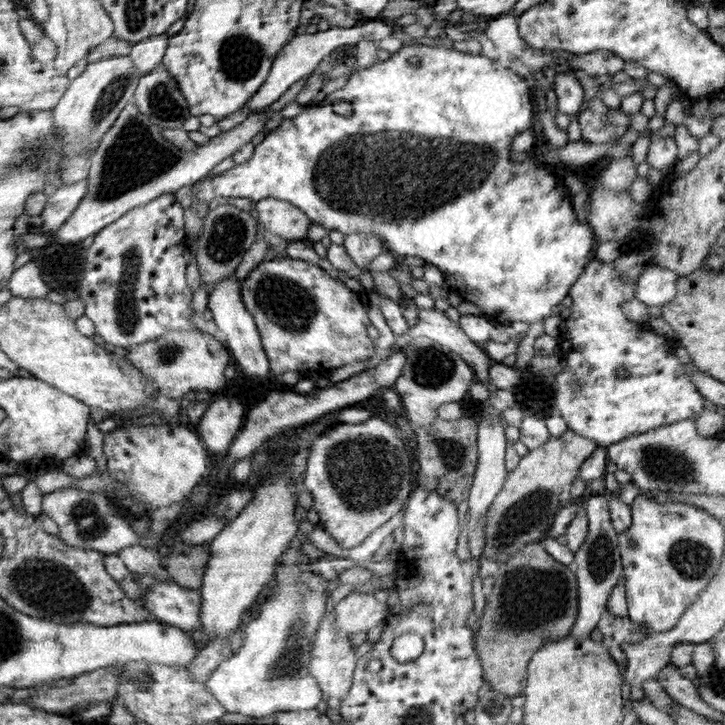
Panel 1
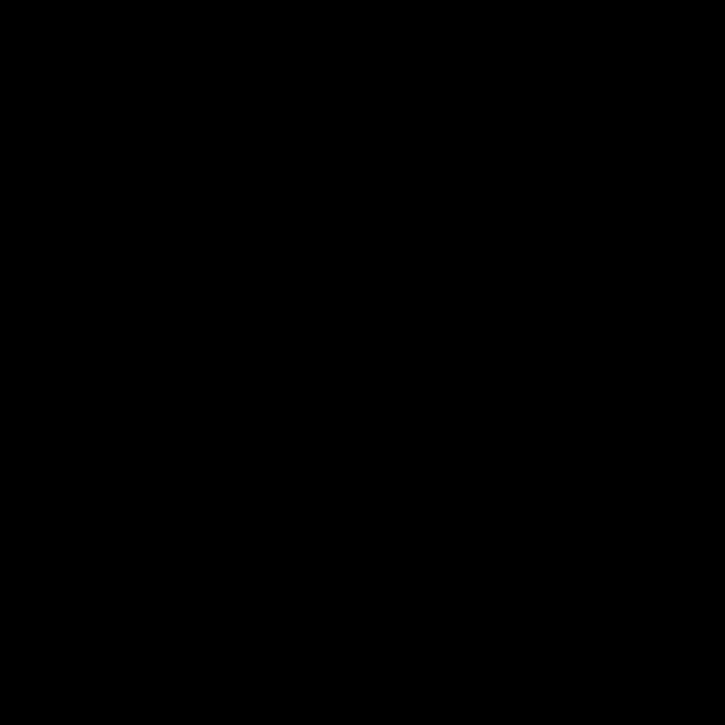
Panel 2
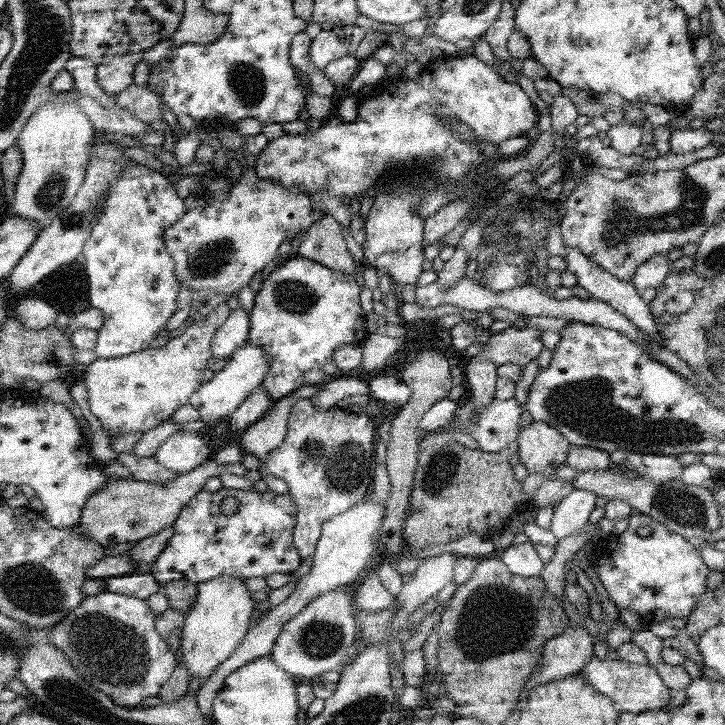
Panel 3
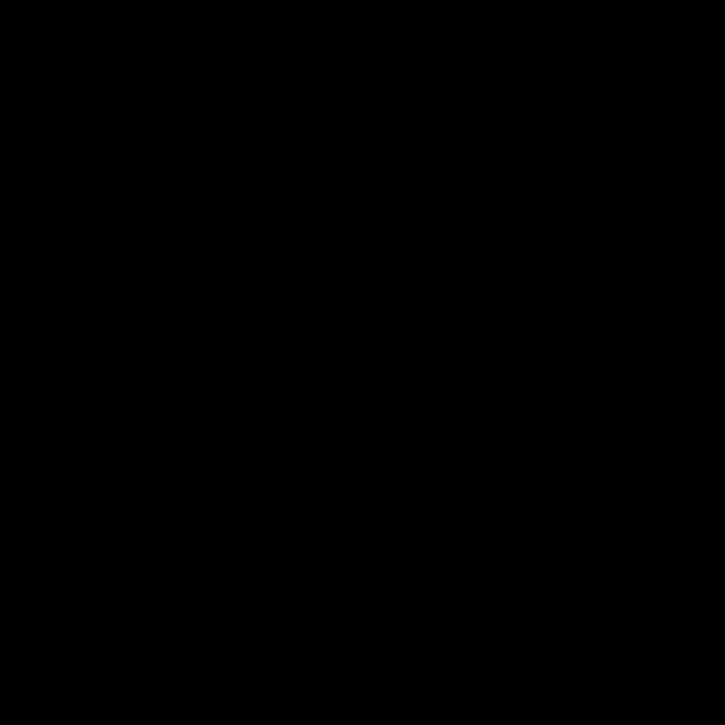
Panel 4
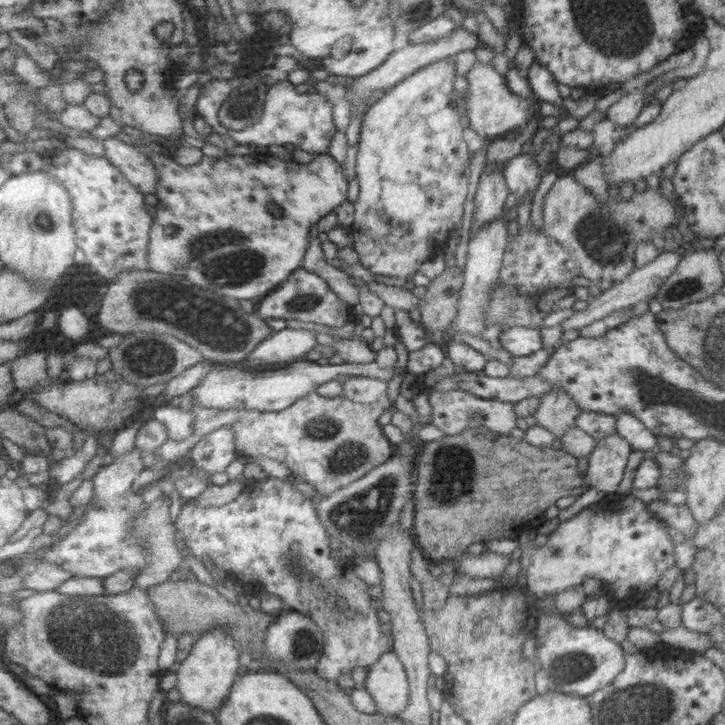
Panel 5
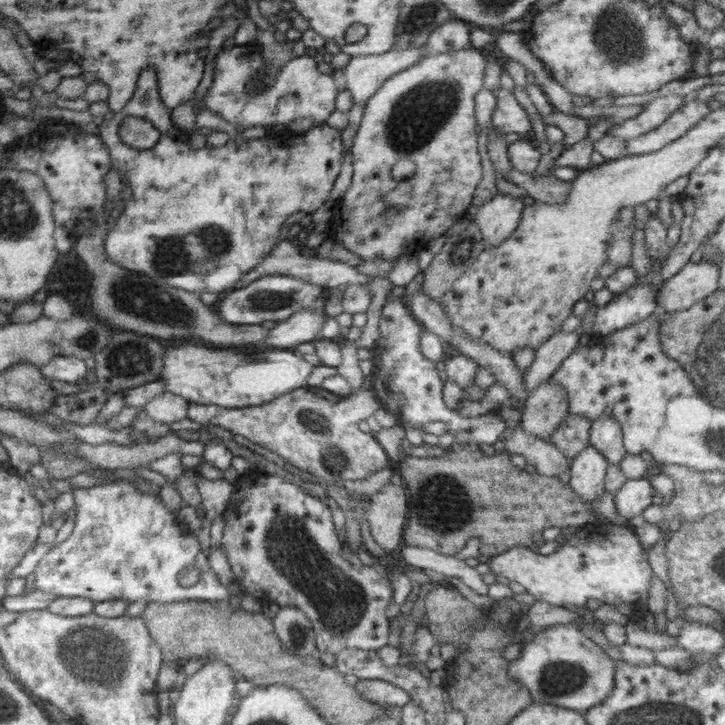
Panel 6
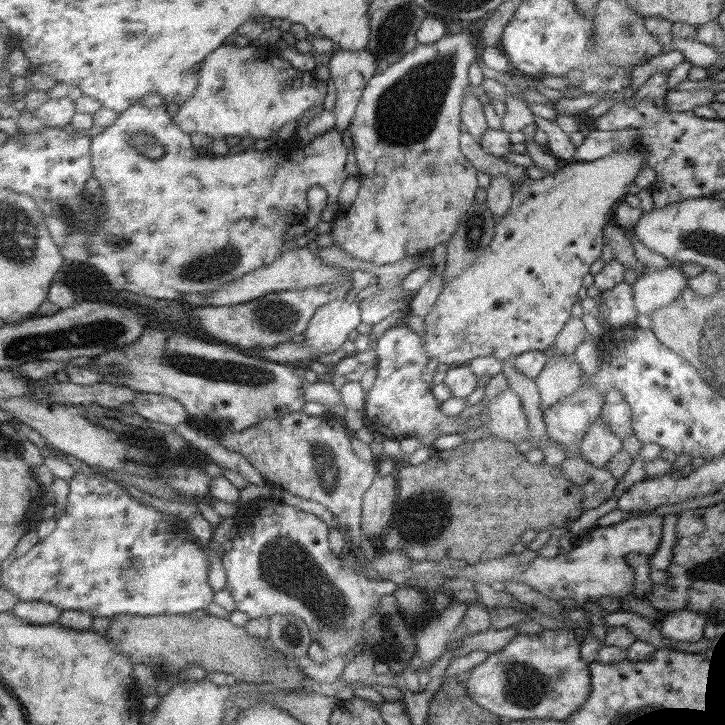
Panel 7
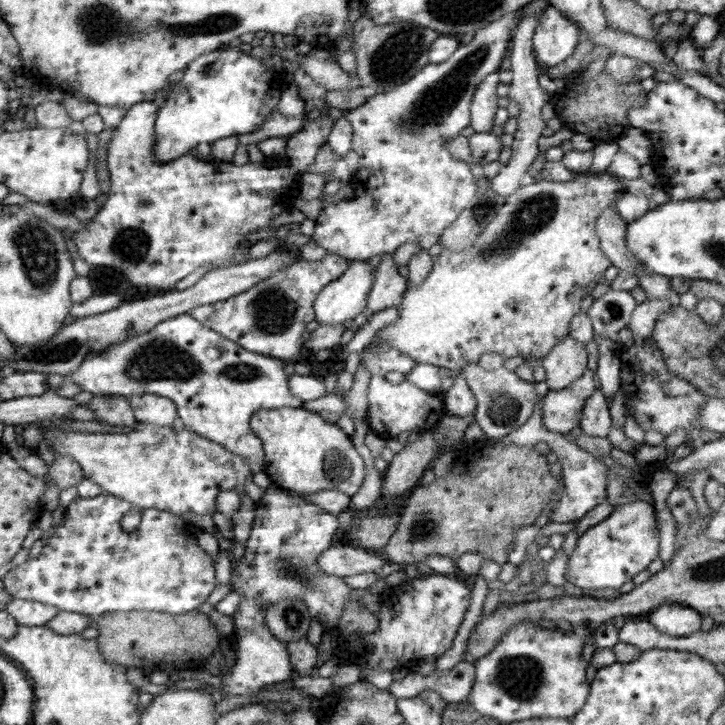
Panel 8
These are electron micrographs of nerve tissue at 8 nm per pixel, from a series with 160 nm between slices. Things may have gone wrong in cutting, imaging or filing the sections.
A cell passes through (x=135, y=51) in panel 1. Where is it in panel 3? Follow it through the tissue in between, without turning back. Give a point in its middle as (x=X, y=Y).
(x=115, y=74)

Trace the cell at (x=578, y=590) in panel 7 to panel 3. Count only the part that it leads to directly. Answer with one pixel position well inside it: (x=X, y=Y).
(x=661, y=576)

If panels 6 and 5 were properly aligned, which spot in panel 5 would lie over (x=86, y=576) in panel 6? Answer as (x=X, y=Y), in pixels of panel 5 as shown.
(x=78, y=564)

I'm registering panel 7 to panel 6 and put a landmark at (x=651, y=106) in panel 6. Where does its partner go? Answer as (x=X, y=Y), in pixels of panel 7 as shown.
(x=621, y=99)

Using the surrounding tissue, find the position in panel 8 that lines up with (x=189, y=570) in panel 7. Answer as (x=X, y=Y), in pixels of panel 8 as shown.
(x=188, y=569)

